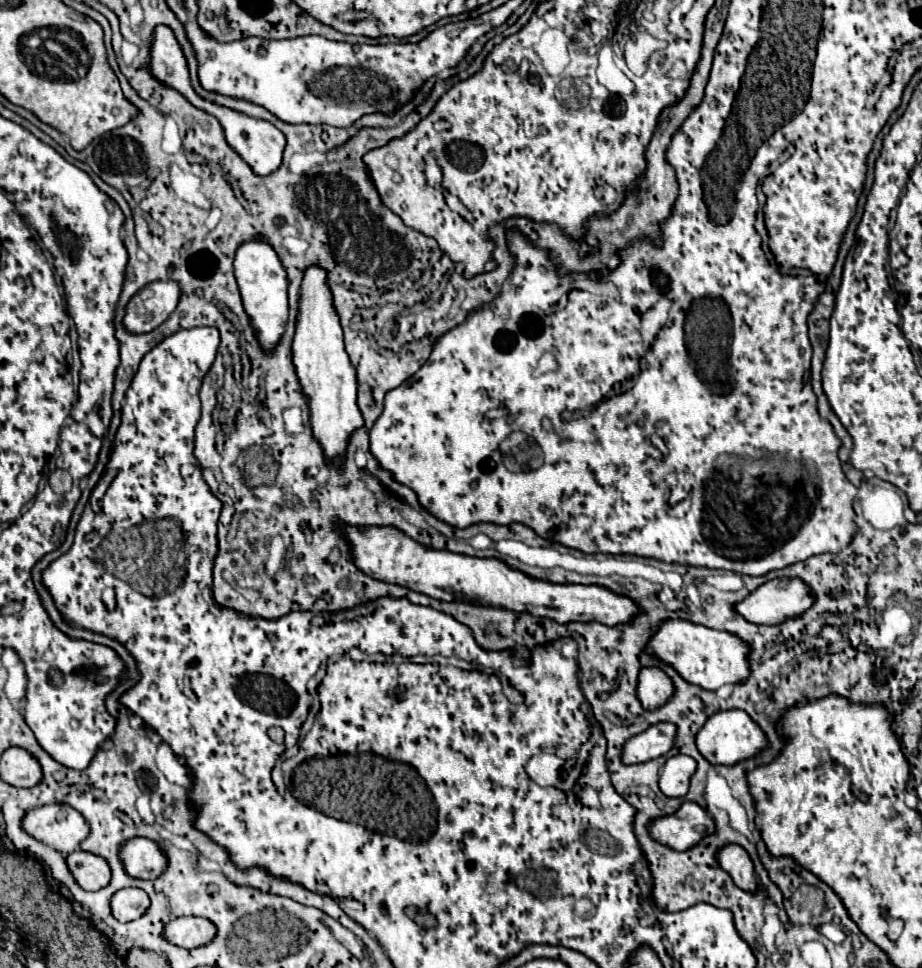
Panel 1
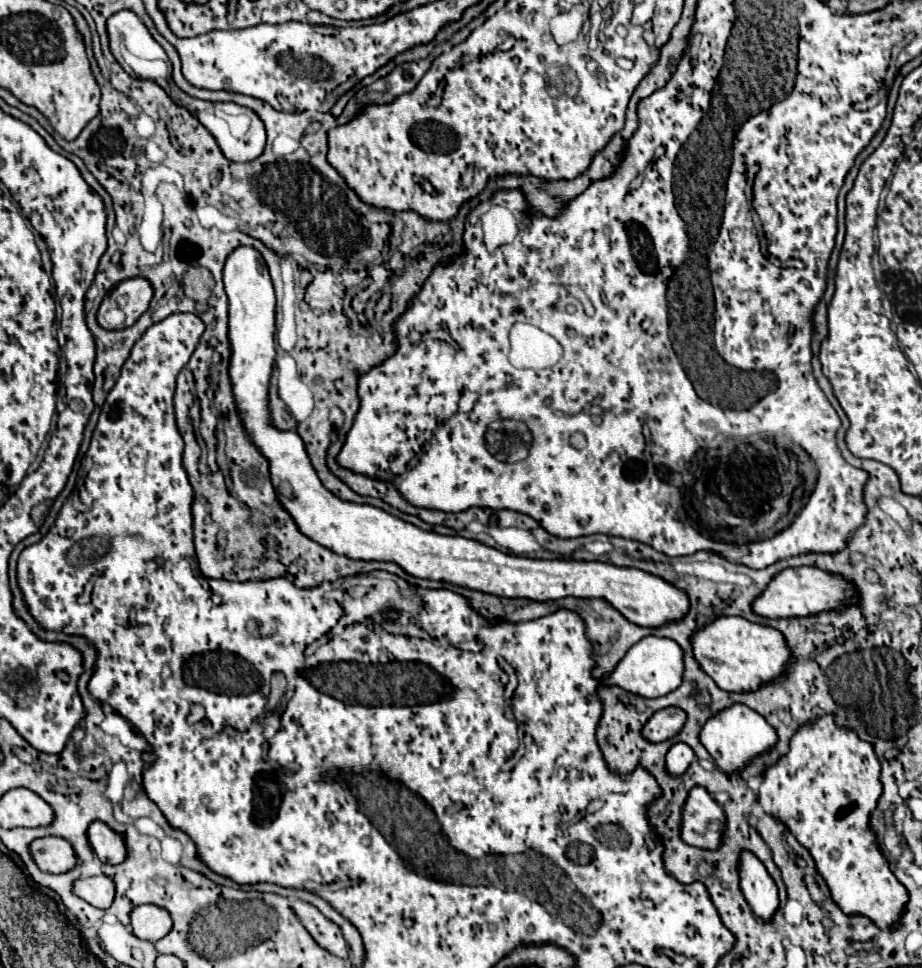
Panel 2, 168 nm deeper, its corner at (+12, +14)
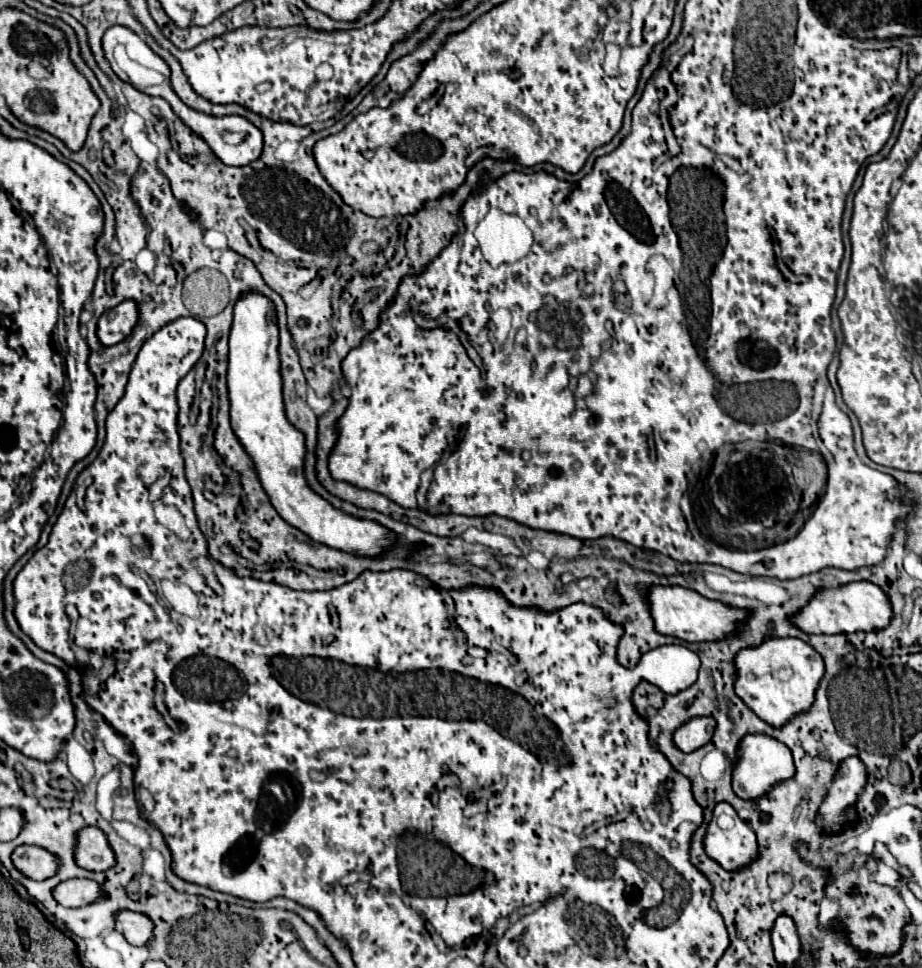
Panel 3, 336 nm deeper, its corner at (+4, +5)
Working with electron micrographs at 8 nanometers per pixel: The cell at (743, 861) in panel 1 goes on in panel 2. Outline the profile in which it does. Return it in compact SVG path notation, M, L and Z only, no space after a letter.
M740 852L740 888L758 918L770 920L778 910L778 888L752 852Z

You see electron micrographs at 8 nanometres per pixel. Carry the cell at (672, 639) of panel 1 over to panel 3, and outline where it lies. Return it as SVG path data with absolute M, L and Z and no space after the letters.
M766 639L760 647L742 649L736 659L738 679L736 695L768 725L782 727L792 717L812 707L820 679L824 677L824 661L808 643L800 639Z

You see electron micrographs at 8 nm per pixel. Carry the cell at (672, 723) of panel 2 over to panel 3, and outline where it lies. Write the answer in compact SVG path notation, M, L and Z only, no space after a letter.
M694 717L686 725L678 727L674 733L674 743L680 751L692 753L700 747L704 747L716 729L716 719L714 717Z

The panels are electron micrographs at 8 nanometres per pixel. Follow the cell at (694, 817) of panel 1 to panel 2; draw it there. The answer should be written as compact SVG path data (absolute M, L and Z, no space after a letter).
M700 786L692 788L684 806L682 806L682 824L680 838L698 848L714 850L720 846L724 832L724 810L716 800Z

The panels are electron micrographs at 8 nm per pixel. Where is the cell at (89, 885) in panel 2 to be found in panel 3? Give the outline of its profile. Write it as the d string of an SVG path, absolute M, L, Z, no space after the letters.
M68 879L52 889L54 899L64 907L84 907L102 897L100 885L90 879Z

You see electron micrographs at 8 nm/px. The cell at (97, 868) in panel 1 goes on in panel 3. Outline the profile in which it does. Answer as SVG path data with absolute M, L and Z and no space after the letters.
M32 845L16 847L12 853L12 863L22 875L34 881L44 881L52 877L58 867L58 859L52 853L48 853L42 847L32 847Z

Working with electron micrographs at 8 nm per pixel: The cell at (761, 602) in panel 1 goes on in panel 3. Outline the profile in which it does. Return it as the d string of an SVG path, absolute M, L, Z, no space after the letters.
M858 581L848 583L836 589L820 589L814 599L798 611L798 615L792 619L796 627L800 627L804 633L824 633L824 635L836 635L836 633L856 633L856 631L876 631L890 625L892 619L892 605L884 589L870 581Z

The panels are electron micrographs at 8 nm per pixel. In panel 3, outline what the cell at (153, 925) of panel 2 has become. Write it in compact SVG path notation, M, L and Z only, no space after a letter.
M118 911L116 913L116 921L122 927L122 935L126 937L126 941L130 945L146 945L152 939L152 921L142 915L142 913L134 913L134 911Z

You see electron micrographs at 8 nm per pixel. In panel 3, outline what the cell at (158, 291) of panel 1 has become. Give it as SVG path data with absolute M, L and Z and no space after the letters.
M122 301L114 309L106 311L98 319L98 339L104 347L116 345L126 339L138 321L138 305L134 301Z

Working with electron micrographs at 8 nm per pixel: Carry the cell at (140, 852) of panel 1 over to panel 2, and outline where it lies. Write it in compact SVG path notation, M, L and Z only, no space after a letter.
M104 822L90 824L88 840L104 864L122 864L124 856L128 856L128 848L124 848L124 836L120 836L120 832L112 832L112 828L108 828Z

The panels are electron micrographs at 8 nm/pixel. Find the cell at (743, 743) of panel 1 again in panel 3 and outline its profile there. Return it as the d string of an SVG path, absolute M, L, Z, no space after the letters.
M746 735L740 743L740 761L732 773L732 787L740 799L756 799L768 793L772 785L792 779L794 773L796 769L794 769L792 753L784 743L766 735Z

